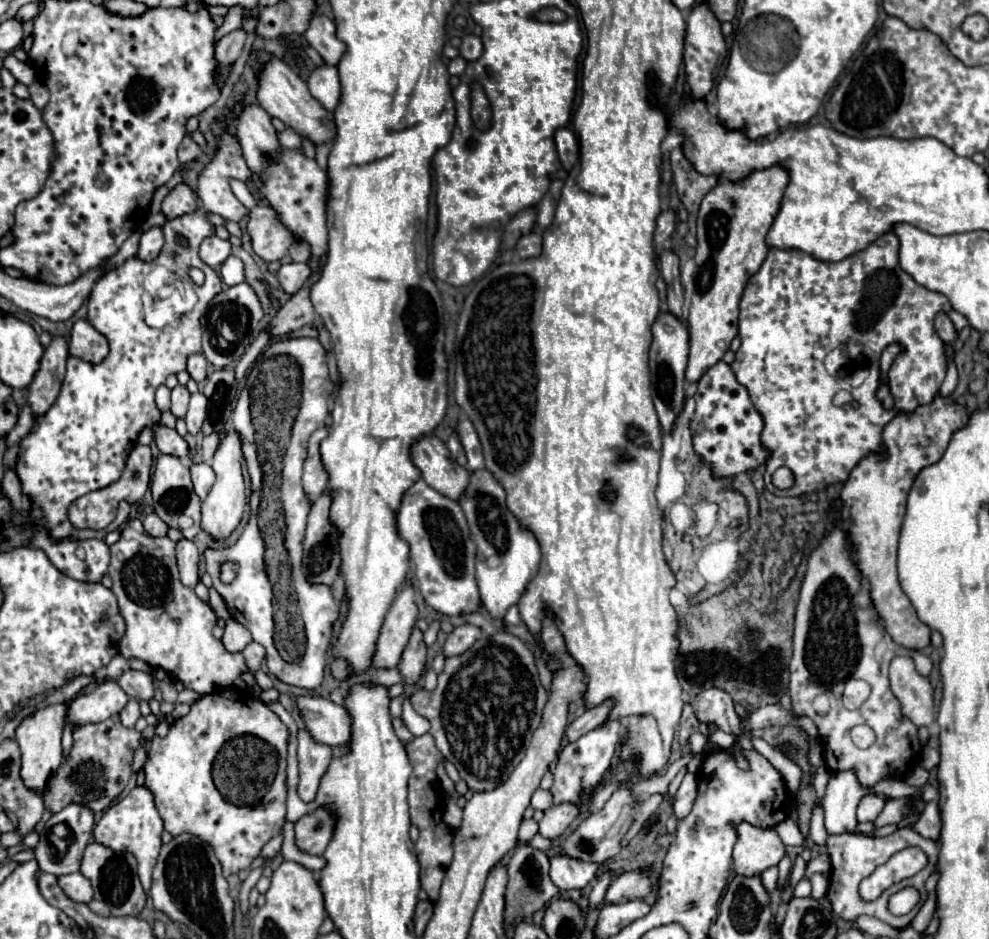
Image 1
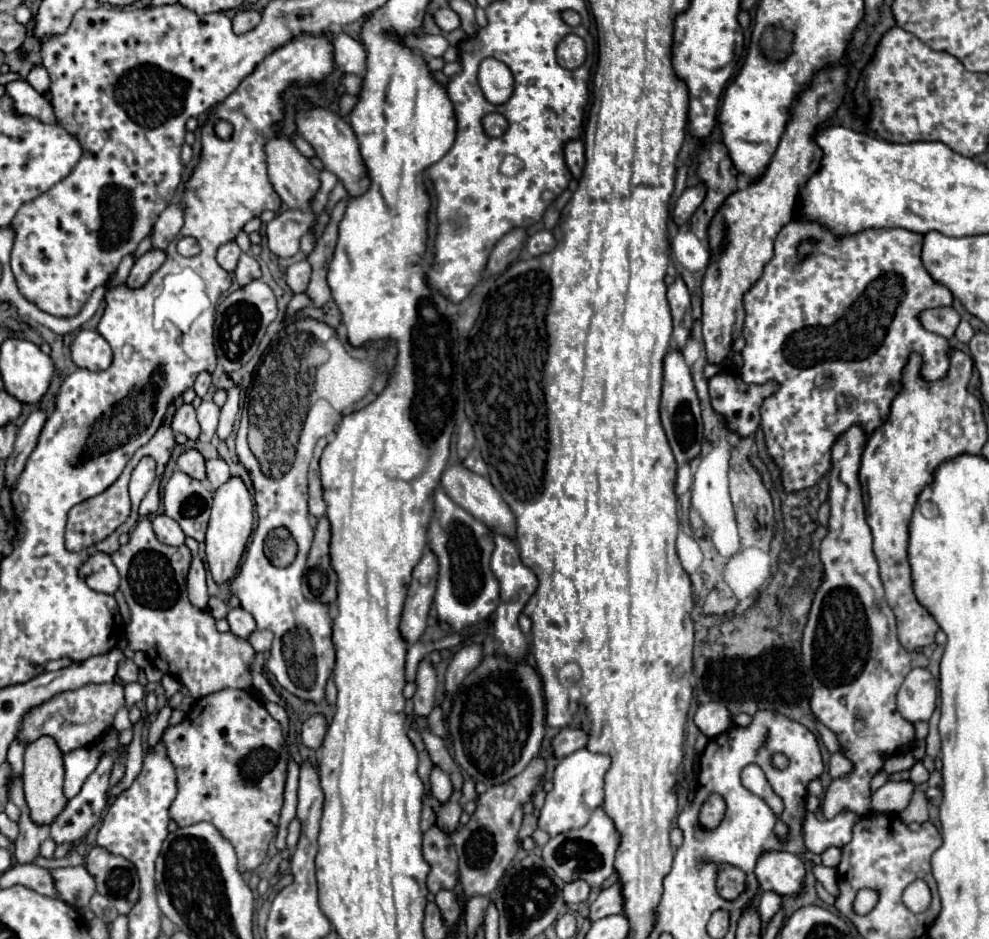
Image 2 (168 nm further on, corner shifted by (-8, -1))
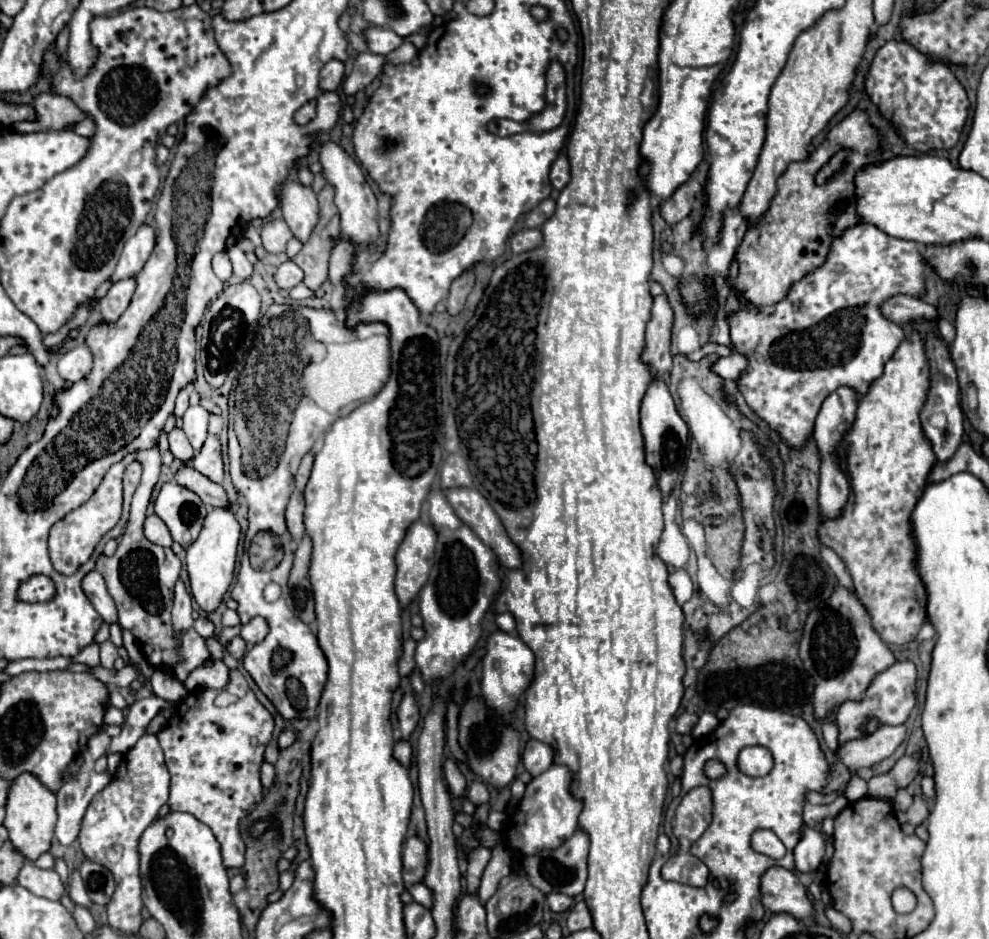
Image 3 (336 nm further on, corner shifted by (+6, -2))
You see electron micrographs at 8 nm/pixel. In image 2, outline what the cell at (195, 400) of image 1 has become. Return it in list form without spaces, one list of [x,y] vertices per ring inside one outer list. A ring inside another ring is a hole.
[[[202,401],[198,405],[198,423],[200,423],[200,441],[210,441],[216,433],[216,427],[218,427],[218,415],[220,415],[220,409],[214,401]]]

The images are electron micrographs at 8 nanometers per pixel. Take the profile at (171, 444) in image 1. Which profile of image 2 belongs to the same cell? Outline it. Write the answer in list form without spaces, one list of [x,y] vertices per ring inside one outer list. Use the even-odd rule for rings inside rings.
[[[184,449],[182,455],[178,457],[178,469],[188,473],[190,477],[204,481],[206,473],[204,473],[204,457],[196,451],[196,449]]]

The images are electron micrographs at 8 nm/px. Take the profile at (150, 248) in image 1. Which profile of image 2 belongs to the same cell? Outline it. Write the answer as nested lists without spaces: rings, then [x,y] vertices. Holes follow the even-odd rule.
[[[150,249],[150,251],[146,251],[142,257],[136,259],[136,263],[134,263],[134,267],[132,267],[126,283],[128,283],[130,287],[142,287],[142,285],[148,281],[148,277],[150,277],[164,261],[166,261],[166,251],[162,251],[162,249]]]

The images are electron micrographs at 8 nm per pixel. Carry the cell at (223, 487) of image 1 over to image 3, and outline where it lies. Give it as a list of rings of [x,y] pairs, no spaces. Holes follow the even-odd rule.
[[[216,508],[206,516],[204,528],[202,528],[198,540],[186,550],[186,570],[188,570],[188,578],[190,578],[190,594],[196,600],[196,604],[208,614],[220,606],[224,594],[228,592],[228,588],[232,584],[238,542],[240,542],[240,524],[238,524],[234,512]]]

